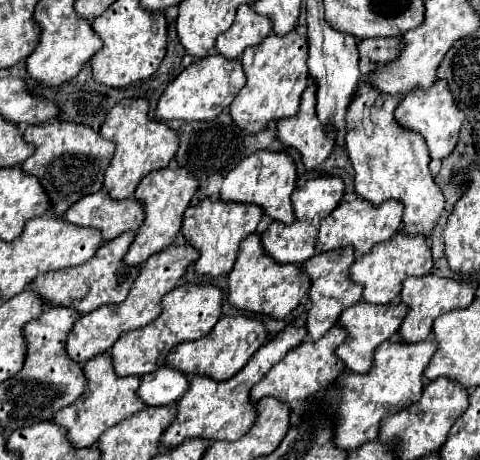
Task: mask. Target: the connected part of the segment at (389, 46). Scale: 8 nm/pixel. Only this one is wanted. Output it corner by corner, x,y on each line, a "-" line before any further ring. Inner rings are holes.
373,38
359,42
359,56
369,62
385,64
397,60
403,48
403,38

